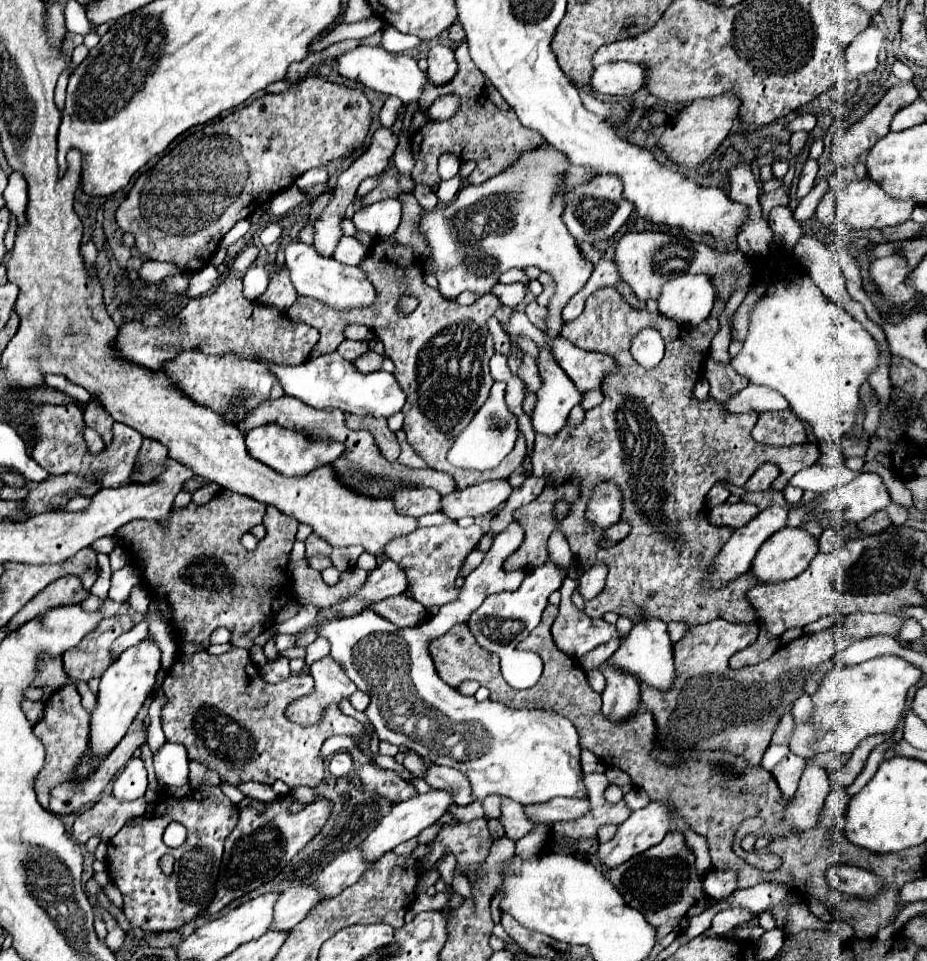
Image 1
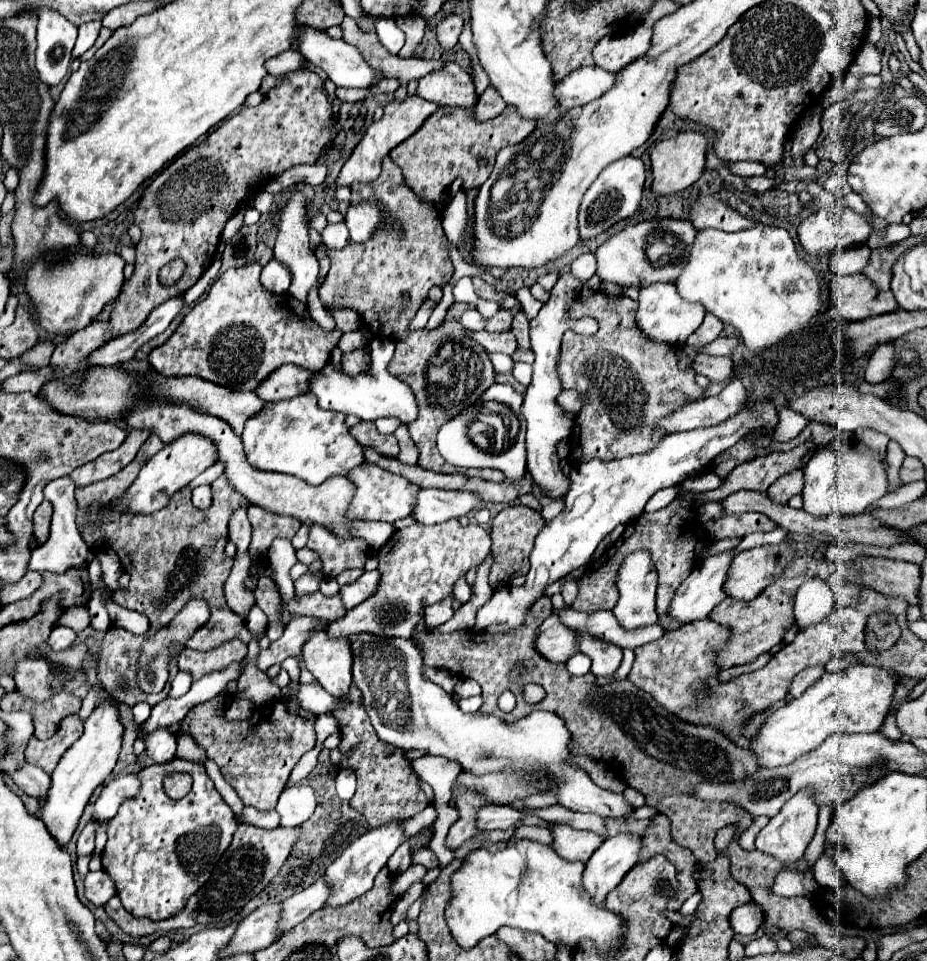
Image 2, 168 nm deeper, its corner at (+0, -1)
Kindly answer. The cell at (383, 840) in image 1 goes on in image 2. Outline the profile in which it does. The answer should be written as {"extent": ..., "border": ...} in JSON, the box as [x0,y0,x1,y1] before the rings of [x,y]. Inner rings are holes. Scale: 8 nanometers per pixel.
{"extent":[325,819,407,907],"border":[[[391,819],[385,825],[379,825],[375,829],[369,829],[365,835],[361,835],[359,839],[355,839],[343,853],[339,859],[335,859],[327,871],[325,877],[329,879],[329,883],[333,883],[333,899],[329,899],[327,905],[333,907],[341,907],[349,901],[353,901],[353,897],[363,895],[365,891],[369,891],[369,887],[373,885],[375,875],[387,865],[389,857],[395,853],[395,849],[405,841],[405,831],[403,831],[403,823],[407,819]]]}

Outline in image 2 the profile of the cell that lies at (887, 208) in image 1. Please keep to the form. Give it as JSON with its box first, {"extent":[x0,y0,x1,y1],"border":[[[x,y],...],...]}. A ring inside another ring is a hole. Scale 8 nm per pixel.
{"extent":[797,201,871,255],"border":[[[837,201],[833,203],[831,207],[825,207],[825,209],[819,209],[815,211],[811,217],[807,217],[799,229],[797,229],[797,237],[799,237],[799,243],[805,247],[805,251],[809,255],[823,255],[823,253],[829,253],[833,249],[847,249],[851,245],[857,245],[857,243],[865,243],[871,235],[871,223],[865,215],[853,211],[851,207],[847,207],[845,203]]]}

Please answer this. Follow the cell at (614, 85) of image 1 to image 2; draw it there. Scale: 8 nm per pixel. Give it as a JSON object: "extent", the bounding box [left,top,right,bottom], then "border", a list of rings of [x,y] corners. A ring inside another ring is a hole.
{"extent":[557,65,615,109],"border":[[[599,65],[583,67],[581,71],[573,71],[573,75],[567,75],[557,83],[557,99],[565,109],[571,109],[599,99],[613,85],[615,73]]]}

